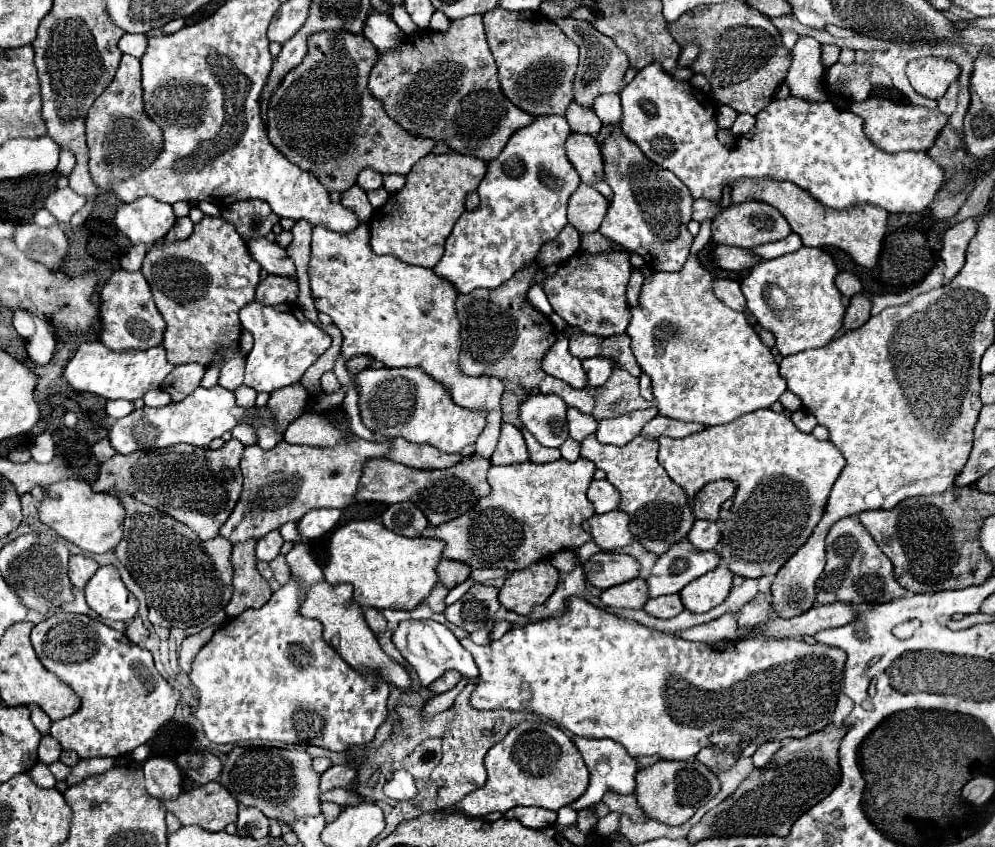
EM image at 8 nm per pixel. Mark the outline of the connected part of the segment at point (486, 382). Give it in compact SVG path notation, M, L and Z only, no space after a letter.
M317 225L313 229L311 241L311 261L309 261L309 277L311 277L311 297L315 301L315 309L319 313L327 313L333 319L333 325L339 327L343 335L343 357L351 359L355 355L369 355L381 361L385 367L421 367L429 377L439 381L453 397L459 407L469 411L487 413L487 433L481 433L477 439L477 453L483 457L491 457L499 427L501 427L501 395L503 383L497 377L471 377L465 375L459 365L459 319L455 313L457 289L443 277L437 277L433 269L421 265L409 265L391 255L375 255L369 243L369 225L359 225L349 233L335 233L325 225Z

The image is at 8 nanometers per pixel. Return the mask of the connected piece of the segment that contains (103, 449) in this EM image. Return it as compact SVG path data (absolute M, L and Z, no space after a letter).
M103 439L103 441L97 441L97 443L93 445L93 453L95 453L95 457L103 463L103 461L111 459L117 451L113 449L113 445L111 445L111 441L109 441L109 439Z

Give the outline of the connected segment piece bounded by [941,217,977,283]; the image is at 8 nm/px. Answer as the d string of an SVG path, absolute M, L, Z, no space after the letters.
M973 217L957 223L945 233L943 249L941 249L941 259L945 263L945 283L949 283L963 267L965 251L969 247L969 241L975 237L975 233L977 233L977 221Z

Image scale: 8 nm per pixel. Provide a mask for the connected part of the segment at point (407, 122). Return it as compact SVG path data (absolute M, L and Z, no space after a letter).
M469 15L463 19L451 21L449 29L443 33L423 31L425 35L405 35L403 43L397 49L379 53L379 61L373 65L369 75L369 89L377 101L381 101L387 115L399 123L407 133L417 137L429 137L443 141L449 149L457 153L471 153L483 161L495 159L509 137L533 121L531 115L515 107L501 91L497 79L495 59L487 47L483 33L481 15Z

